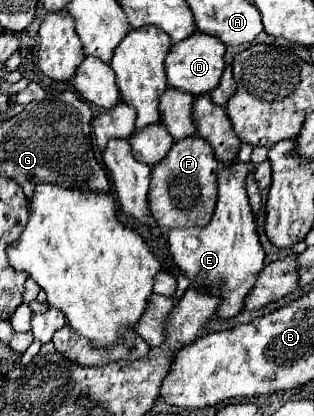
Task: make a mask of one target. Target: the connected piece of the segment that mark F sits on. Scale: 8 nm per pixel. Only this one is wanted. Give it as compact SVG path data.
M201 136L175 142L169 154L151 168L149 212L155 222L163 230L207 224L217 204L217 172L219 162L213 156L213 148Z

